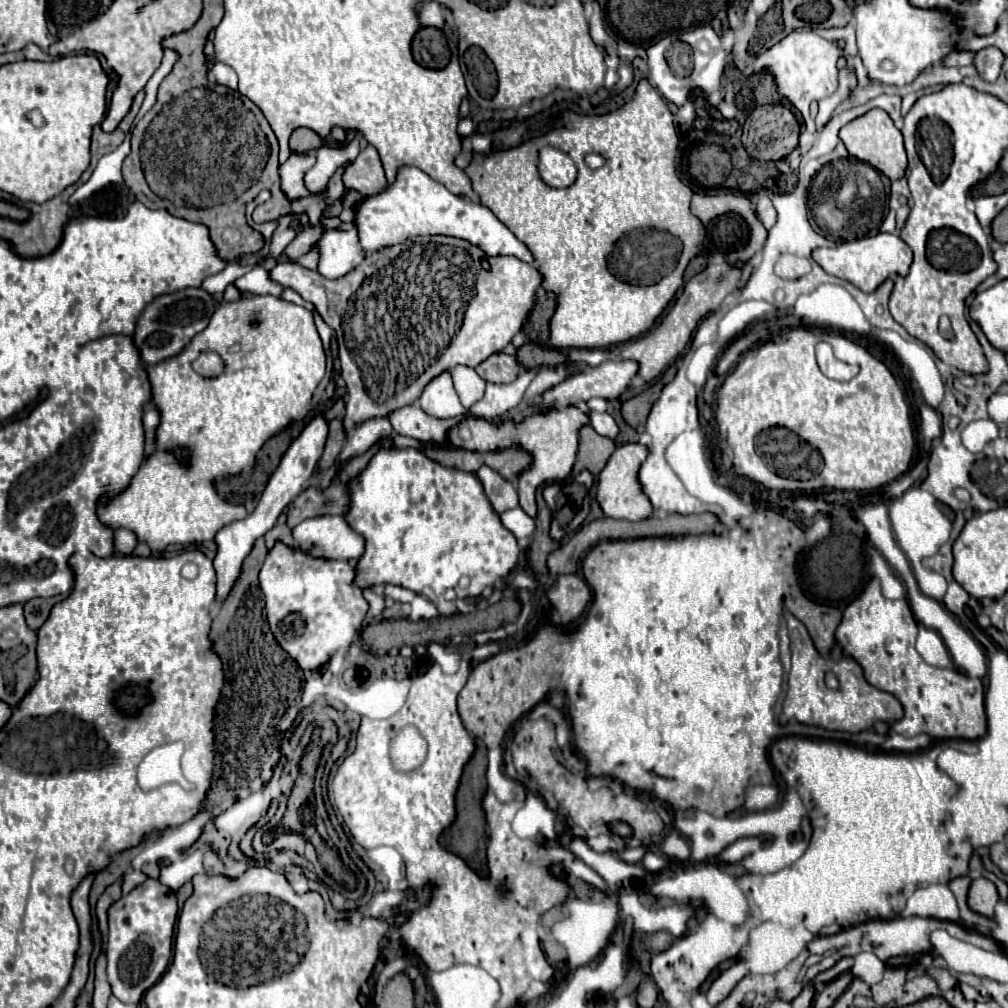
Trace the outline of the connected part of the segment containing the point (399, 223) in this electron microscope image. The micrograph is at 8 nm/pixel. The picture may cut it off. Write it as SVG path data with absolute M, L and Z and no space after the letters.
M411 165L399 167L397 177L391 185L387 185L381 193L373 197L365 197L355 207L355 227L359 243L365 251L379 251L417 235L451 235L477 245L487 257L513 255L529 265L535 265L535 259L527 245L521 243L491 213L489 207L475 203L467 197L453 195L445 185Z

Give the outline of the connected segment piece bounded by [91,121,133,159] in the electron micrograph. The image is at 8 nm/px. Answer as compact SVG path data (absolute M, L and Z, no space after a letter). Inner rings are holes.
M123 121L123 125L115 131L115 133L103 133L101 127L97 125L95 131L93 131L93 147L91 147L91 153L93 153L93 159L99 159L101 155L113 151L117 145L121 145L123 137L129 133L131 129L131 123L133 121Z

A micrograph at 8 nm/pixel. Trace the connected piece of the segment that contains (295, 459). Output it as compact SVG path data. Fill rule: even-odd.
M319 415L315 417L305 429L303 433L291 443L291 447L287 449L287 453L283 455L277 471L271 475L263 495L259 497L259 503L255 507L255 511L245 517L243 521L233 521L231 525L223 527L217 535L215 535L215 543L217 543L217 551L215 551L215 557L213 557L213 567L215 567L215 573L217 573L217 595L215 595L215 603L221 605L231 587L235 585L237 577L241 575L241 565L245 561L245 557L251 553L253 549L253 543L255 539L263 537L269 529L273 529L277 517L281 515L281 511L303 491L303 487L307 485L309 477L313 475L313 469L323 453L323 447L325 447L325 441L327 441L327 421Z

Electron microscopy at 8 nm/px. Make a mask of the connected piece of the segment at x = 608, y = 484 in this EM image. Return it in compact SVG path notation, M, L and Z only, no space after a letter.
M627 443L613 451L605 469L599 475L599 485L597 485L597 503L603 509L605 517L625 519L625 521L643 521L653 513L651 501L643 495L637 481L637 471L645 457L647 457L647 447L641 443Z

